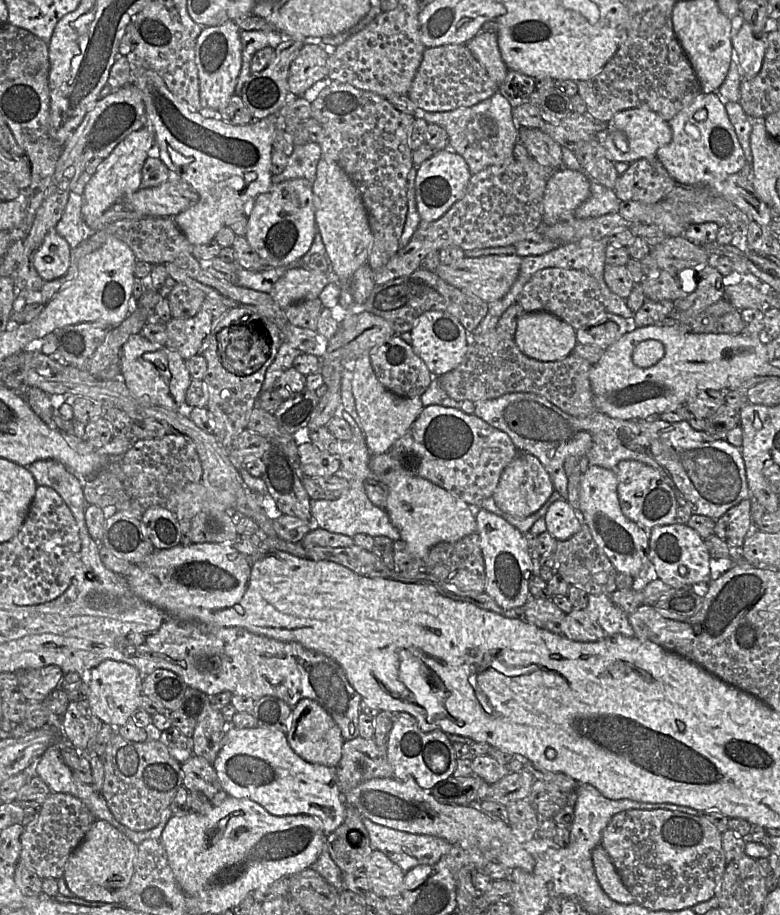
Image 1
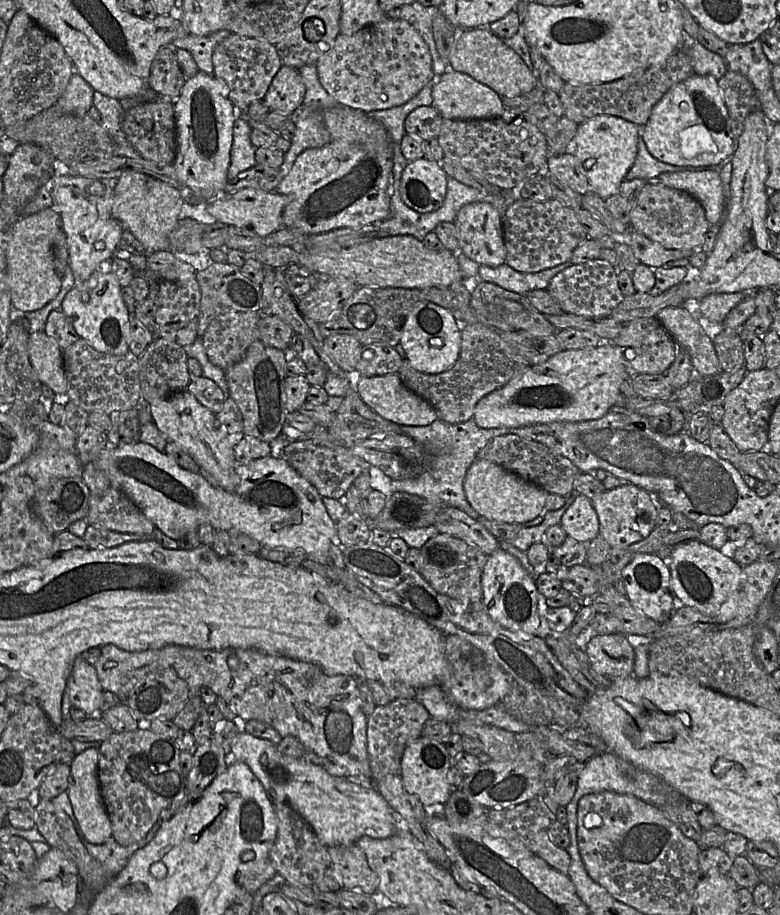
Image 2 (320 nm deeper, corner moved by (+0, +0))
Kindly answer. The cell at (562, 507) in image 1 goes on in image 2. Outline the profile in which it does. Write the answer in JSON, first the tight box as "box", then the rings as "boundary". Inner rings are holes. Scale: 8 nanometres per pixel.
{"box":[560,495,599,543],"boundary":[[[577,495],[565,511],[560,525],[567,536],[581,543],[590,543],[599,534],[599,520],[590,499]]]}

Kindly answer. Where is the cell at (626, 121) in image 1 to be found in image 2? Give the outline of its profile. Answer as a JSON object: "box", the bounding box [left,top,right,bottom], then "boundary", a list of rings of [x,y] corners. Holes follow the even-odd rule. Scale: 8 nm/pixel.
{"box":[567,115,640,200],"boundary":[[[597,115],[578,124],[572,146],[567,152],[576,157],[587,177],[590,191],[606,200],[625,181],[637,156],[639,137],[640,126],[637,124],[617,116]]]}

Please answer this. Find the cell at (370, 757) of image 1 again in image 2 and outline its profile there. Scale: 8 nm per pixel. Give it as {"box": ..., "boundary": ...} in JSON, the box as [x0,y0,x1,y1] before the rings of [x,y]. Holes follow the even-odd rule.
{"box":[367,699,431,782],"boundary":[[[397,699],[384,706],[376,706],[367,719],[367,752],[373,782],[388,775],[401,775],[401,759],[408,745],[421,737],[427,720],[431,719],[425,707],[414,699]]]}

